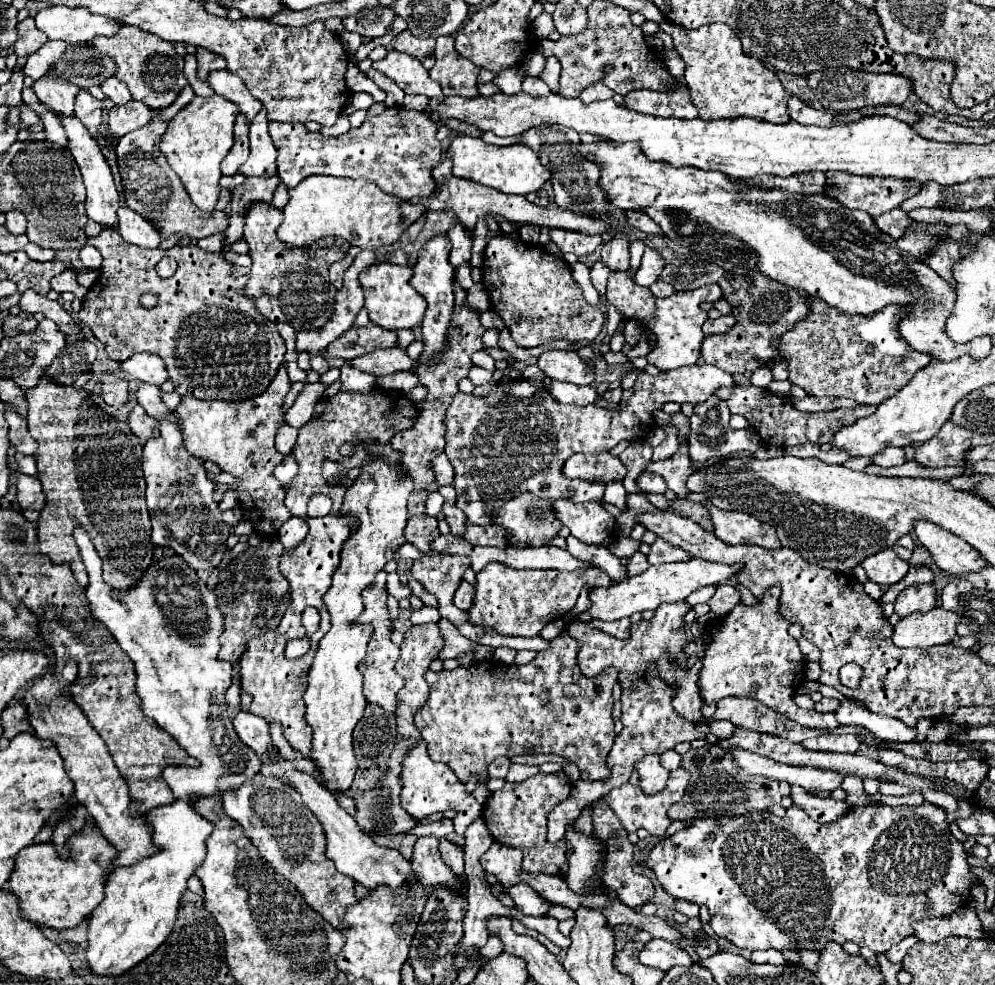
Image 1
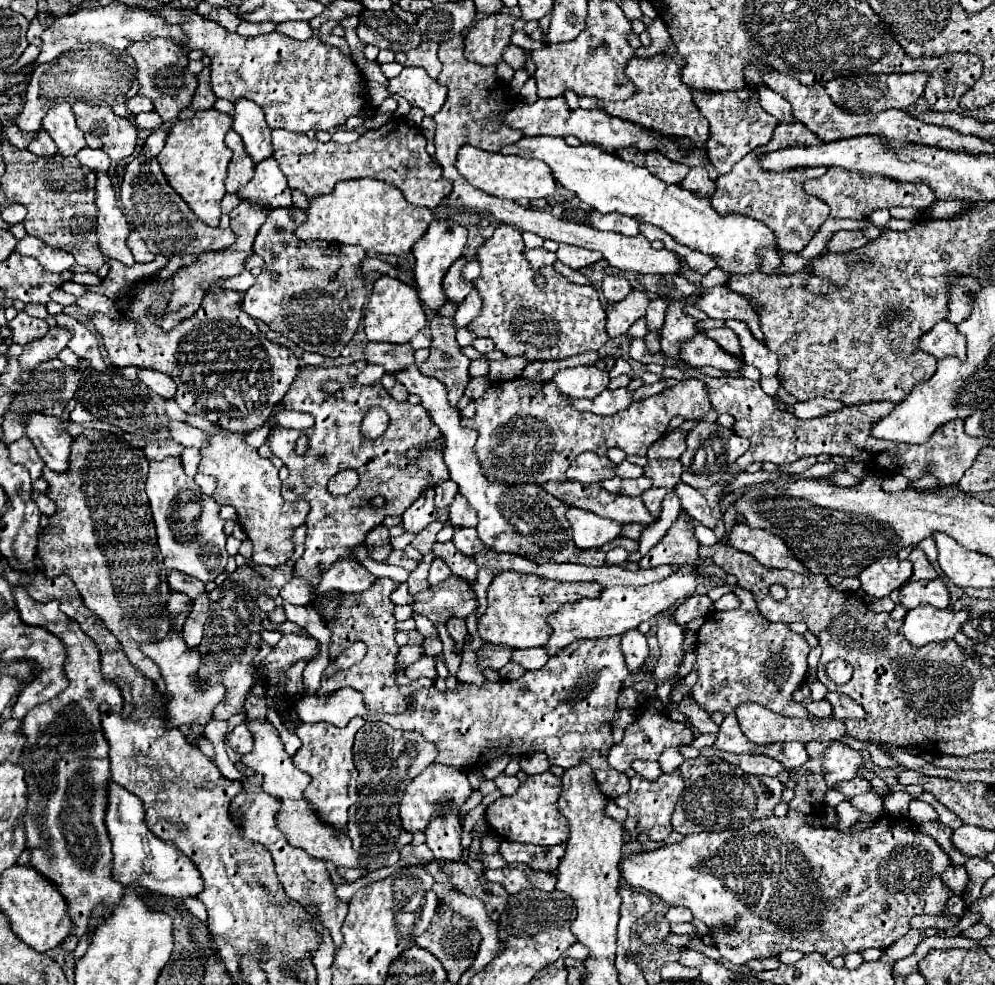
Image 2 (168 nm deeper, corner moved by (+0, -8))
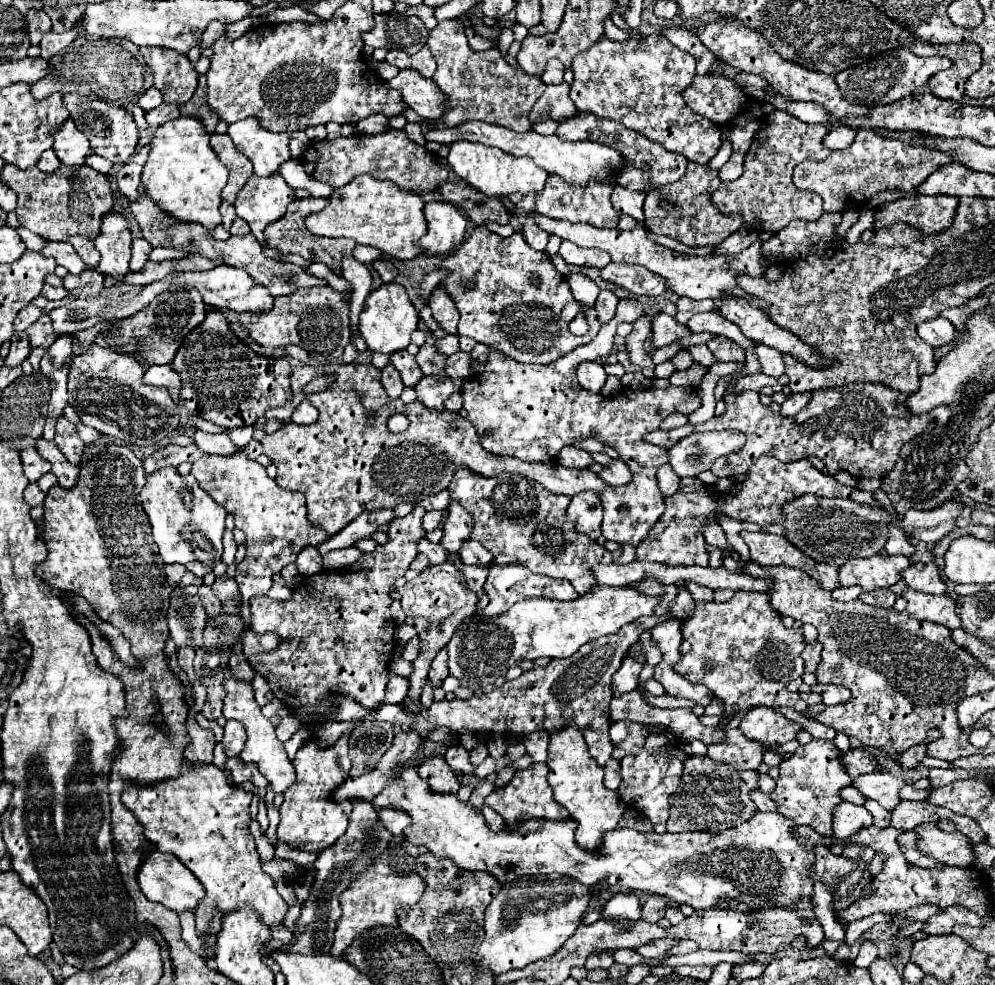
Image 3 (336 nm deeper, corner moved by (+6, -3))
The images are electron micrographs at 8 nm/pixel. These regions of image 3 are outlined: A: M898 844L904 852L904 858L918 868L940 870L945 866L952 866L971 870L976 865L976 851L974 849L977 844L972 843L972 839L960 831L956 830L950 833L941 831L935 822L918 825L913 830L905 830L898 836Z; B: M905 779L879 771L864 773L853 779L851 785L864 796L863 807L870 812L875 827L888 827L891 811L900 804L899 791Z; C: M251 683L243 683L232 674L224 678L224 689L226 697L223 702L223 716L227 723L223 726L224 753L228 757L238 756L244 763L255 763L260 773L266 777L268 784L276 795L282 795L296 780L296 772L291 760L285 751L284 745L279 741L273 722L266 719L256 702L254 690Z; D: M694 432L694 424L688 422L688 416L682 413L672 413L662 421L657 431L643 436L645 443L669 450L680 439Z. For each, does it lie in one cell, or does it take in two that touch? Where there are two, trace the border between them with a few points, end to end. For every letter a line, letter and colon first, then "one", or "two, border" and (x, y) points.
A: two, border (913, 829), (917, 837), (916, 847), (927, 855), (940, 860), (945, 865)
B: two, border (865, 798), (875, 800), (890, 812)
C: two, border (227, 720), (236, 720), (243, 727), (246, 734), (244, 746), (238, 755)
D: two, border (688, 423), (673, 429), (659, 428)

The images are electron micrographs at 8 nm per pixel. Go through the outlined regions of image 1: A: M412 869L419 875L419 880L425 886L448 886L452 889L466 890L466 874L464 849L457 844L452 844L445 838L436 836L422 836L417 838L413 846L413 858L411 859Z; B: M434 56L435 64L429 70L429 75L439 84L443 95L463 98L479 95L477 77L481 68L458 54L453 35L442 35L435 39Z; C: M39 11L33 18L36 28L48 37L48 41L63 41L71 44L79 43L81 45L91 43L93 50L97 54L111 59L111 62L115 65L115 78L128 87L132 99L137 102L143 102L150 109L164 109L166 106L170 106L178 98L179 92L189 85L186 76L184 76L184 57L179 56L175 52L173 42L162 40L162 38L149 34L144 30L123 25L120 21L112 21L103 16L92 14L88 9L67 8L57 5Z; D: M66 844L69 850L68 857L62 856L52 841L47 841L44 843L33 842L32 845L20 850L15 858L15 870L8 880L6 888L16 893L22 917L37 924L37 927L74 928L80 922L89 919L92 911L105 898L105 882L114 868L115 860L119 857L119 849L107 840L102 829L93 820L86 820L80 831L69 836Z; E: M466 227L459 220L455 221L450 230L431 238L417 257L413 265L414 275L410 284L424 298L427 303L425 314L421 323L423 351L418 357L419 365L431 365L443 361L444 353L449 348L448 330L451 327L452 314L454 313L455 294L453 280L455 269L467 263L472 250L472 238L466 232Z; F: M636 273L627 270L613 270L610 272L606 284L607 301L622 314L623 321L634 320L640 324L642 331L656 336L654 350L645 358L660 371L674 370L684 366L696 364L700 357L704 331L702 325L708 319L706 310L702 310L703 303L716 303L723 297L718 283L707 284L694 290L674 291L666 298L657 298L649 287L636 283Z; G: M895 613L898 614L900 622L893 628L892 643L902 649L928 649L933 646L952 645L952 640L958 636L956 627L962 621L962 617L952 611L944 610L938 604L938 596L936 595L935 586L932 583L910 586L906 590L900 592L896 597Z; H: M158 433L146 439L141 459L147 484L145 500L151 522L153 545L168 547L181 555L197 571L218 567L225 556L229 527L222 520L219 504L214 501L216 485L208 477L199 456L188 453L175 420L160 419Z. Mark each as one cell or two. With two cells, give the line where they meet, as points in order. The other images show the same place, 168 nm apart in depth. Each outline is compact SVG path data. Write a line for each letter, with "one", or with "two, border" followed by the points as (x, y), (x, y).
A: two, border (441, 839), (438, 851), (443, 863), (465, 884)
B: one
C: two, border (122, 24), (112, 35), (96, 35), (91, 42)
D: one
E: two, border (445, 232), (445, 236), (450, 243), (448, 260), (454, 269)
F: one
G: two, border (938, 605), (927, 612), (914, 612), (902, 618)
H: one

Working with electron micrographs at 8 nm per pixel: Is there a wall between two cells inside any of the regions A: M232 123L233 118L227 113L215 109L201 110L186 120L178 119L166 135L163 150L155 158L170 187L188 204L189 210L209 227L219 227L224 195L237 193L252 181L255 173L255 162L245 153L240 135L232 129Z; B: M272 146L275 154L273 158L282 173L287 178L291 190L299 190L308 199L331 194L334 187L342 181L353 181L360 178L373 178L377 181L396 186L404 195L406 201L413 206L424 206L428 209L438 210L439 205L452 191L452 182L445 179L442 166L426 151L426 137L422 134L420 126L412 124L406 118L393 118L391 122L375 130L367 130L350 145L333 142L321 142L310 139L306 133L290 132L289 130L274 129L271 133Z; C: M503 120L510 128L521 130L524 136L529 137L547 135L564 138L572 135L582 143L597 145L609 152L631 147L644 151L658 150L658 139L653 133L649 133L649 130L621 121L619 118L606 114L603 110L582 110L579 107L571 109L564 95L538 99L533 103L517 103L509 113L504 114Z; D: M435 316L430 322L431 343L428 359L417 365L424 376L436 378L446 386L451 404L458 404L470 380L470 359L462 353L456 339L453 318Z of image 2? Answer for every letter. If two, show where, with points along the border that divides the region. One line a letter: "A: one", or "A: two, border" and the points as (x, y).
A: two, border (231, 129), (224, 137), (225, 145), (231, 151), (224, 180), (224, 188), (227, 192)
B: one
C: one
D: one

